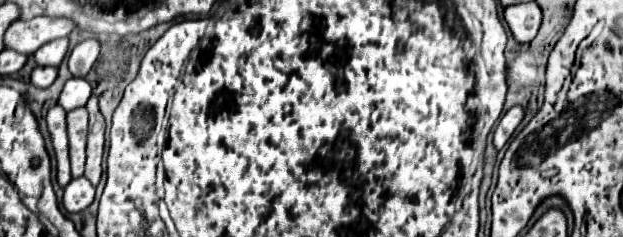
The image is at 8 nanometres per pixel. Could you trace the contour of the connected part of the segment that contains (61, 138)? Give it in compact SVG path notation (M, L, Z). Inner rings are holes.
M53 106L47 112L47 130L53 142L55 158L57 158L57 184L65 188L71 180L69 170L69 152L67 152L67 124L65 124L65 112L59 106Z

